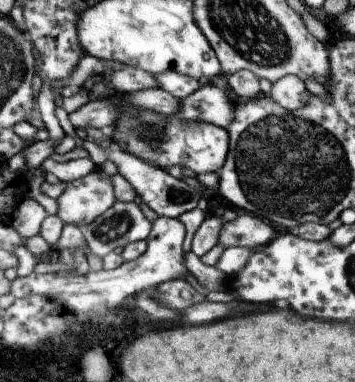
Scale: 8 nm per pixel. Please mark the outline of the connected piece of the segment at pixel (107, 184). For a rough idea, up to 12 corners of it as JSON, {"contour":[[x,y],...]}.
{"contour":[[96,168],[66,183],[56,201],[64,225],[84,229],[116,202]]}

